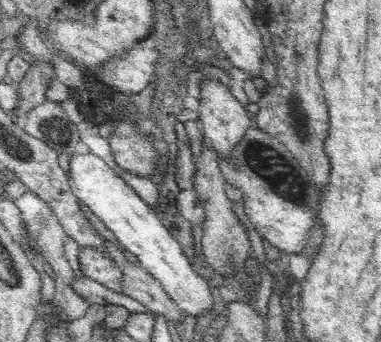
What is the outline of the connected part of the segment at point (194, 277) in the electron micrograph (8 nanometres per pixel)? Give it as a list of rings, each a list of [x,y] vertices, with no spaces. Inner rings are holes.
[[[92,151],[86,154],[73,153],[67,168],[67,176],[72,192],[83,204],[90,206],[90,210],[106,224],[106,228],[114,232],[120,244],[128,246],[128,250],[140,260],[140,264],[162,282],[161,285],[166,288],[166,292],[172,294],[170,298],[174,298],[176,307],[193,316],[208,311],[212,306],[208,284],[192,270],[190,260],[172,237],[170,229],[162,224],[162,219],[114,167]]]

